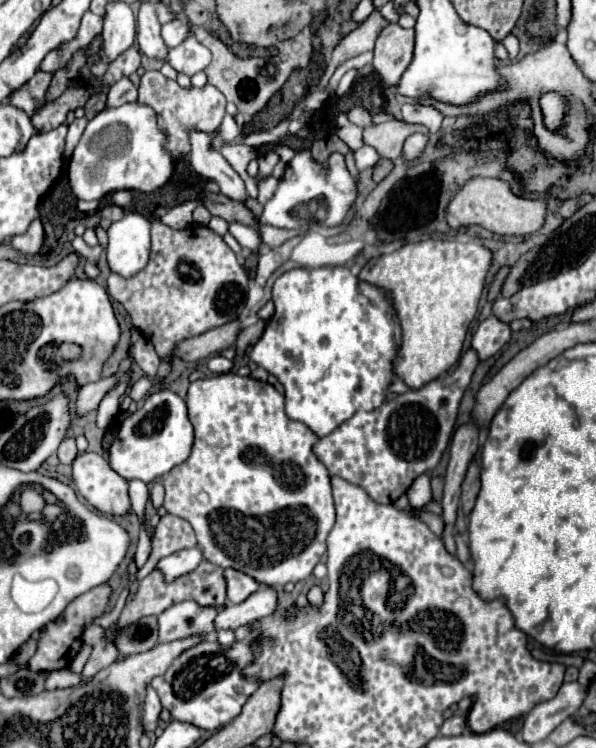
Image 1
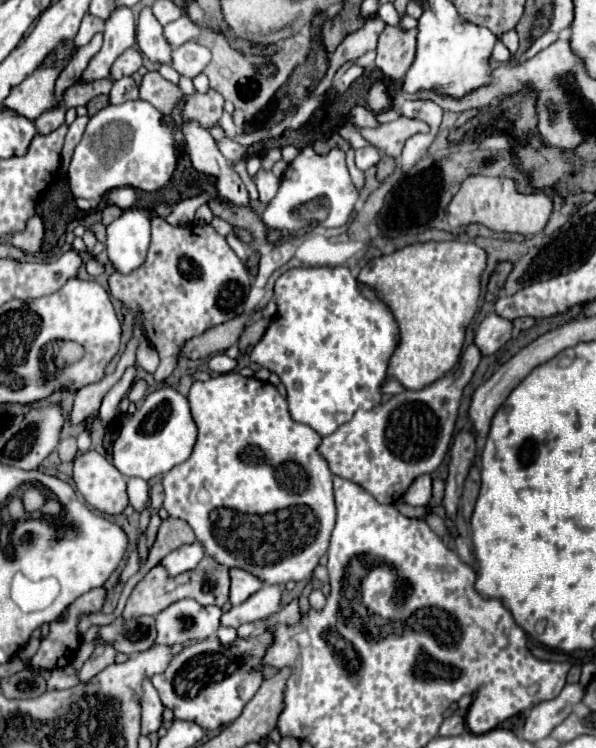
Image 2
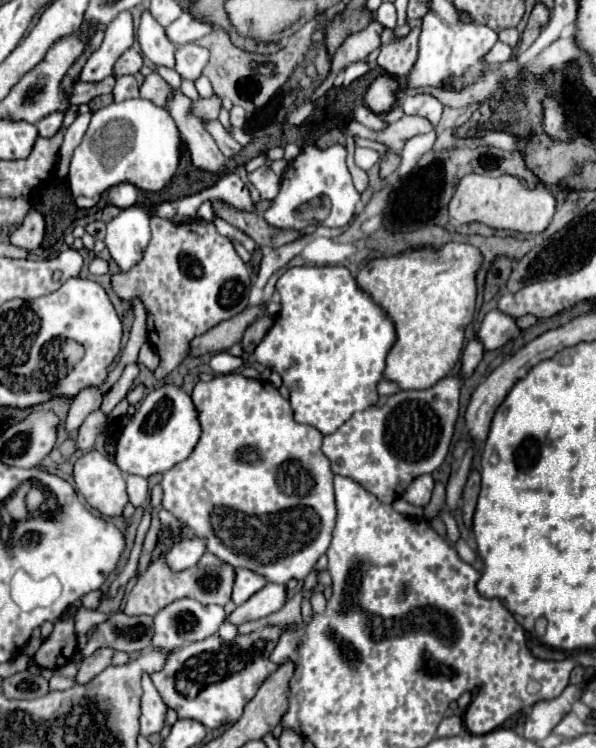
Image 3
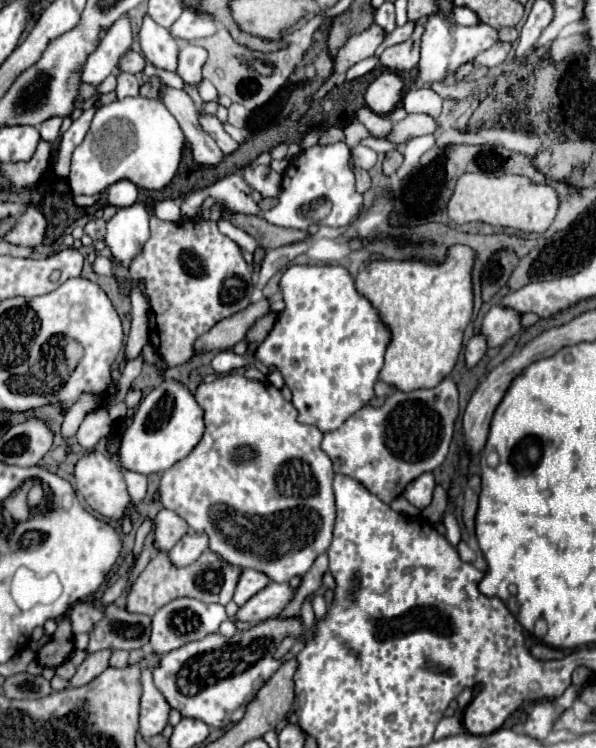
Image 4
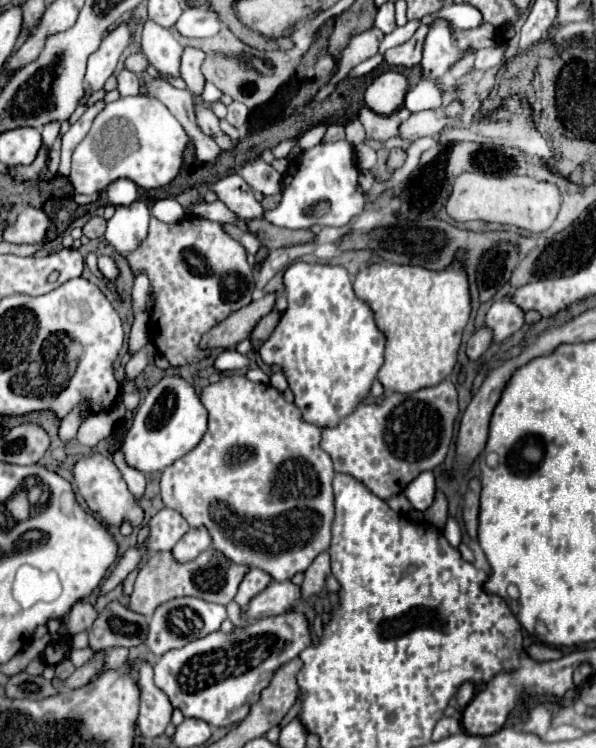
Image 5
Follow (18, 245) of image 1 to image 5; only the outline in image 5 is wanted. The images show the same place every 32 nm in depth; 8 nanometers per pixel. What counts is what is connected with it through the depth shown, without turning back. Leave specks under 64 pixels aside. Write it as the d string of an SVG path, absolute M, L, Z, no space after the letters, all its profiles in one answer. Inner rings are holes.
M26 206L18 220L4 232L4 240L12 244L40 244L46 236L48 228L48 216L42 208Z

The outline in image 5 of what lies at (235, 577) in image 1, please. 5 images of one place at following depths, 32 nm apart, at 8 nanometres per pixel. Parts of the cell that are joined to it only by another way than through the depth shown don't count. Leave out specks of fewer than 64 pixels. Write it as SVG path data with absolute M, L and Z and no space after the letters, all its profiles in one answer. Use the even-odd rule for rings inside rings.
M250 568L242 578L242 582L238 586L238 594L234 596L234 600L240 606L246 606L248 600L252 600L252 596L262 592L270 582L272 582L272 578L266 572L260 572L258 568Z

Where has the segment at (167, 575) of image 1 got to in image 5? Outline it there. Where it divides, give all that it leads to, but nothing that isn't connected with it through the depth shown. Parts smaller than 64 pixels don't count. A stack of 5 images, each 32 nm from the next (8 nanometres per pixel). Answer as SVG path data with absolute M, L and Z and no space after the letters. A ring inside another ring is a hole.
M192 528L172 548L172 556L174 556L176 562L186 564L186 562L194 560L206 548L210 548L210 536L208 536L208 532L204 532L204 528Z

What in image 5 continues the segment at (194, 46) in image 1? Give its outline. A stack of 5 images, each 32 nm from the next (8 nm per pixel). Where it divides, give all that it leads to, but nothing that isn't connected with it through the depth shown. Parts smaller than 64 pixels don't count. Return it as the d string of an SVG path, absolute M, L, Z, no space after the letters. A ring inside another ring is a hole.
M184 48L182 60L180 60L180 76L186 82L188 90L196 94L196 98L200 98L204 88L204 76L196 66L196 54L204 54L204 52L200 48Z

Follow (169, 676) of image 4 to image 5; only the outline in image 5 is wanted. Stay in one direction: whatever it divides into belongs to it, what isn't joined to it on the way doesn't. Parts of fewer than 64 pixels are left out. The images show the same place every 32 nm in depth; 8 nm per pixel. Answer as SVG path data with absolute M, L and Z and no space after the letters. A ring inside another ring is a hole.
M302 612L270 616L246 628L236 628L232 634L218 630L166 652L154 664L154 684L186 718L198 718L210 726L234 726L244 720L248 708L260 698L260 692L268 686L274 672L296 658L308 642L310 634ZM288 640L290 646L284 648Z

